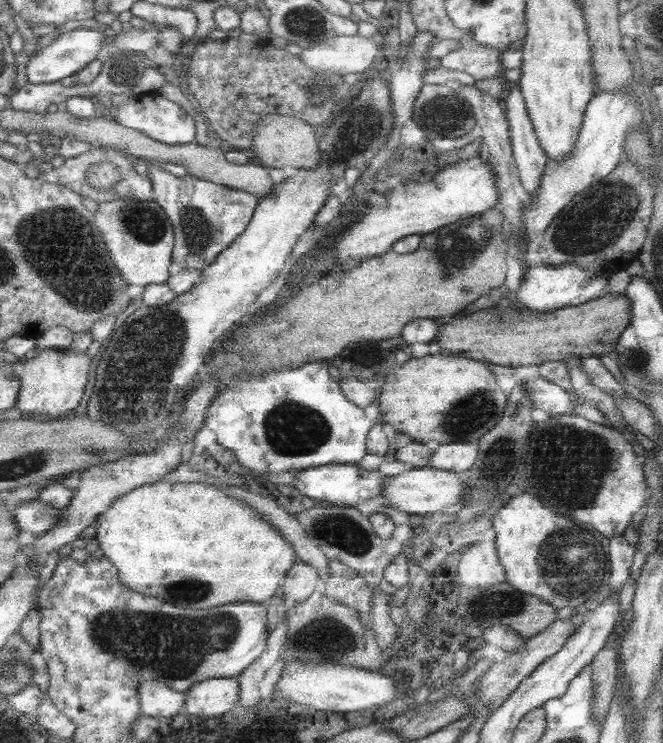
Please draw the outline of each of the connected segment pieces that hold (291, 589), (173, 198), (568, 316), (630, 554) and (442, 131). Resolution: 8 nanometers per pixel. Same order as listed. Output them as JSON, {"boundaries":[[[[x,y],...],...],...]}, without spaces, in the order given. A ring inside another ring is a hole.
{"boundaries":[[[[300,562],[288,578],[281,584],[279,592],[285,596],[288,604],[306,602],[318,588],[323,587],[322,573],[318,567]]],[[[152,166],[149,170],[155,186],[153,200],[165,208],[176,228],[177,251],[174,252],[174,263],[184,269],[204,271],[216,263],[245,234],[257,208],[261,206],[261,197],[245,189],[204,180],[189,172],[184,177],[178,177],[161,167]]],[[[604,294],[602,297],[598,297],[596,299],[589,300],[584,304],[580,304],[579,306],[562,308],[553,312],[546,313],[538,313],[532,311],[526,311],[526,309],[522,309],[520,305],[516,302],[509,302],[507,306],[501,307],[501,303],[497,305],[492,305],[490,308],[481,308],[479,312],[474,314],[470,314],[469,316],[464,314],[458,314],[456,317],[452,318],[451,322],[448,324],[442,324],[439,326],[439,333],[437,334],[437,338],[434,341],[434,344],[440,344],[440,348],[442,350],[450,350],[450,352],[471,352],[475,356],[478,356],[487,364],[495,367],[497,365],[500,366],[512,366],[512,368],[516,368],[517,366],[532,366],[532,364],[542,364],[548,361],[562,361],[567,358],[584,358],[584,357],[596,357],[600,355],[614,355],[614,348],[617,341],[617,338],[622,334],[622,331],[626,328],[626,326],[630,322],[630,299],[625,294]]],[[[623,535],[608,539],[607,562],[610,563],[610,593],[623,587],[630,575],[630,566],[634,558],[634,546],[630,545]]],[[[424,84],[413,104],[413,119],[440,137],[460,137],[475,125],[471,106],[451,84]]]]}

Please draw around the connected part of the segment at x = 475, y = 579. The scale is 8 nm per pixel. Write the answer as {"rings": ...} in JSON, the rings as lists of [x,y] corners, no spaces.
{"rings":[[[482,538],[472,544],[458,564],[458,584],[466,588],[488,588],[505,581],[505,570],[499,561],[494,540]]]}

